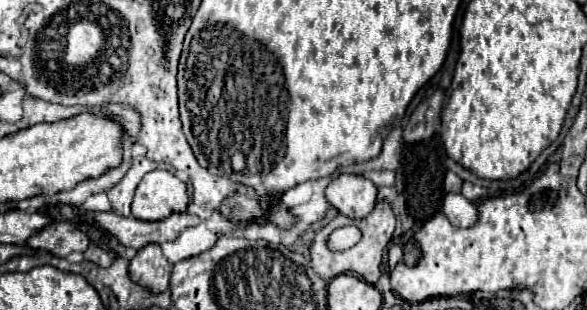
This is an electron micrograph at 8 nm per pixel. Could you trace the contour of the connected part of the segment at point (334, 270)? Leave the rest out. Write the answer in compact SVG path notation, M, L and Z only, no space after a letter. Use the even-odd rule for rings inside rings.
M378 202L374 212L362 220L352 220L352 218L346 218L342 214L338 214L326 228L322 228L320 232L316 232L316 238L312 242L312 248L310 248L310 256L312 256L312 270L318 274L318 278L322 278L324 282L330 282L332 278L344 274L344 272L354 272L358 276L362 276L366 282L376 282L378 276L380 276L380 262L382 262L382 256L384 256L384 250L392 238L392 232L396 228L396 216L392 214L392 208L390 204L386 202ZM342 226L356 226L360 228L362 232L362 238L356 246L348 248L348 250L340 250L340 252L334 252L328 248L328 236L336 230L336 228L342 228Z

